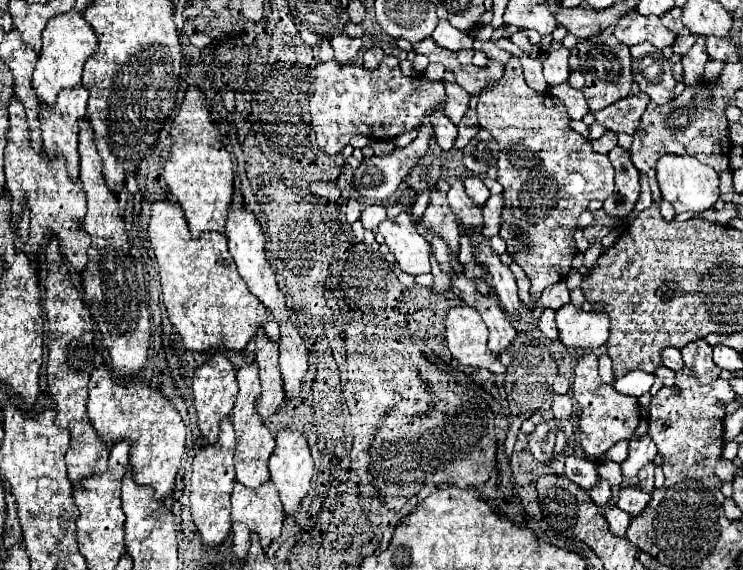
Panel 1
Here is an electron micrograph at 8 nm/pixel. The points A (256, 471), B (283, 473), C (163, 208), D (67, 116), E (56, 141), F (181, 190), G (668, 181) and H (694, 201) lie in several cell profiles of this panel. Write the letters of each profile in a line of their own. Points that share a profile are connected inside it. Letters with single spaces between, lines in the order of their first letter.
A
B
C
D E
F
G H

